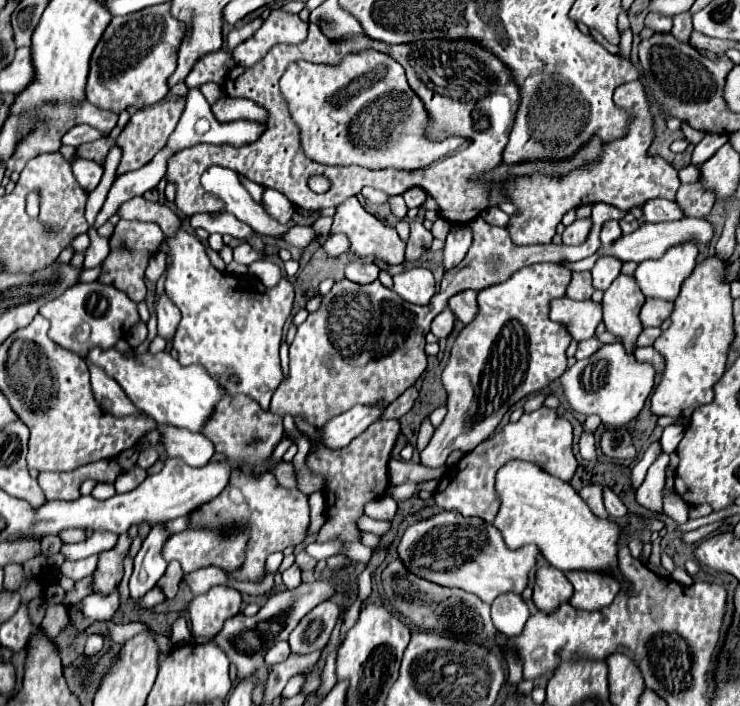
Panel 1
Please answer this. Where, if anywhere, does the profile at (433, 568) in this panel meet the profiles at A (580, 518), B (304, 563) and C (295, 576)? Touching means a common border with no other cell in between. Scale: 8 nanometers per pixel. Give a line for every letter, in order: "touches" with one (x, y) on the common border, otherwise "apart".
A: touches (515, 548)
B: apart
C: apart

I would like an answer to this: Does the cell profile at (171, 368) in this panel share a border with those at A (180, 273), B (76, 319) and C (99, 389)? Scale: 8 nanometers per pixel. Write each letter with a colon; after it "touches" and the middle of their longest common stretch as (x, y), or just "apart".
A: touches (206, 371)
B: touches (98, 347)
C: touches (119, 386)

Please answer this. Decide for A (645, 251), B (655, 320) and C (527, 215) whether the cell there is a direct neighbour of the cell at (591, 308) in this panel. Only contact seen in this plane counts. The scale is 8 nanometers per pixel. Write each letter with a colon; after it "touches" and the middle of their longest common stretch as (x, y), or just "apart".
A: apart
B: apart
C: apart

